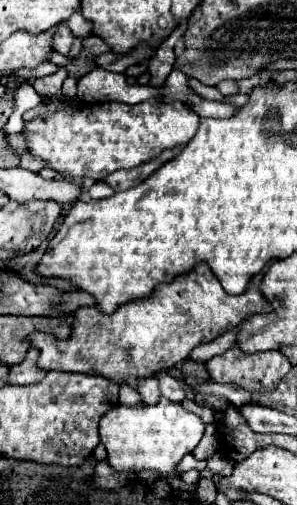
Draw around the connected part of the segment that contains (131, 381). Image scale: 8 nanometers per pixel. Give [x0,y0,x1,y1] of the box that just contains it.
[26,263,278,389]

